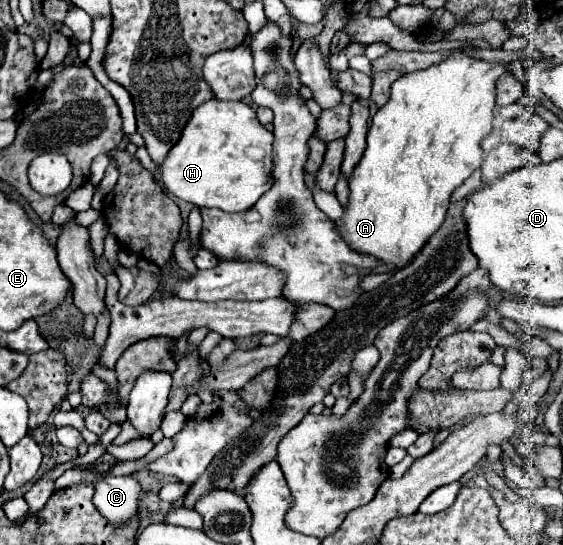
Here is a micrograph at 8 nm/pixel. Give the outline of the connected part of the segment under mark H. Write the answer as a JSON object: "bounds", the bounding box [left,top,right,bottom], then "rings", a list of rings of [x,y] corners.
{"bounds":[162,99,272,213],"rings":[[[210,99],[196,109],[180,141],[162,165],[162,185],[178,199],[196,207],[216,207],[240,213],[256,205],[272,185],[272,133],[264,129],[256,111],[242,101]]]}

